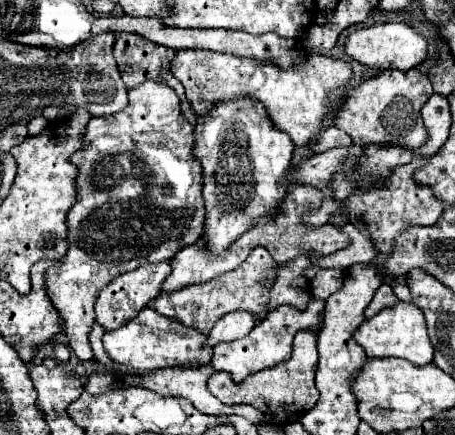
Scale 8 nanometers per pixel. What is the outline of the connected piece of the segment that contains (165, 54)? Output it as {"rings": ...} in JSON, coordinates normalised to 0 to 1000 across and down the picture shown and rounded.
{"rings":[[[266,74],[266,78],[257,78],[257,87],[253,87],[248,124],[253,124],[253,138],[257,138],[257,152],[262,152],[266,179],[270,179],[270,189],[275,189],[279,202],[314,189],[319,179],[332,179],[332,184],[341,184],[341,189],[358,189],[358,193],[367,193],[371,202],[380,202],[380,207],[389,211],[389,221],[393,221],[393,230],[398,230],[398,257],[402,257],[402,262],[420,257],[415,234],[407,230],[398,189],[371,166],[371,147],[376,147],[376,138],[380,138],[385,124],[389,124],[380,110],[363,110],[363,106],[354,106],[354,101],[341,101],[341,97],[305,83],[305,78]]]}

